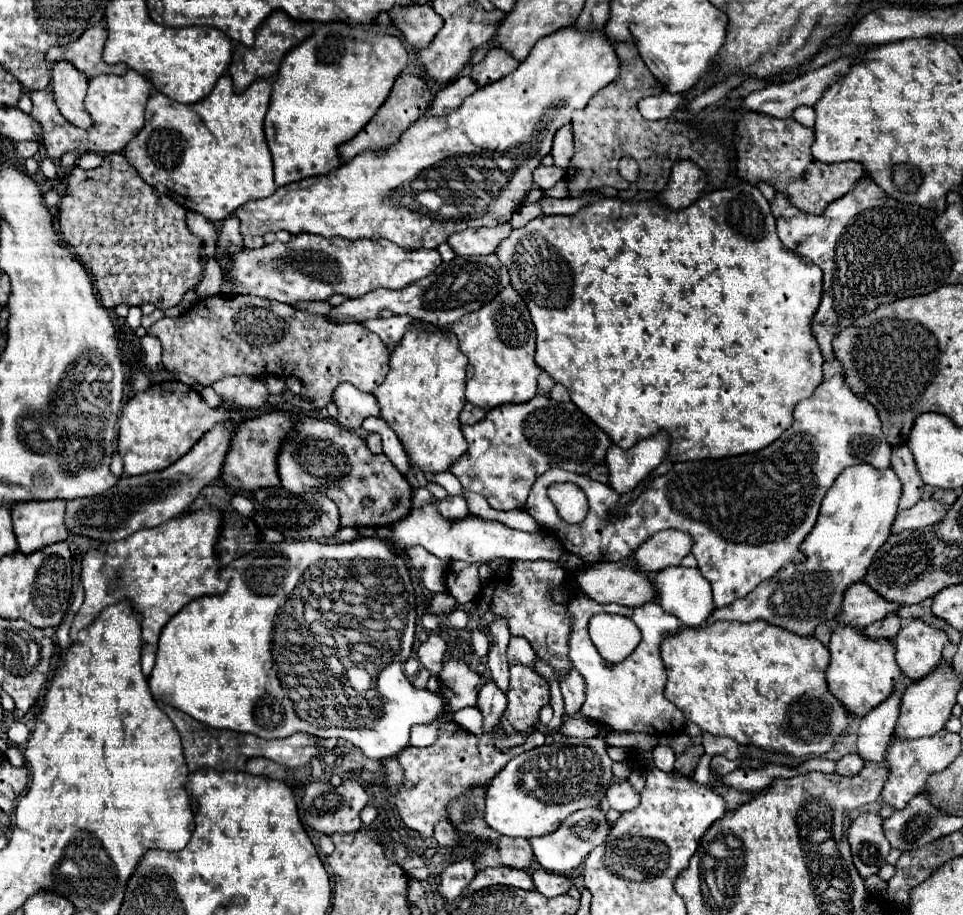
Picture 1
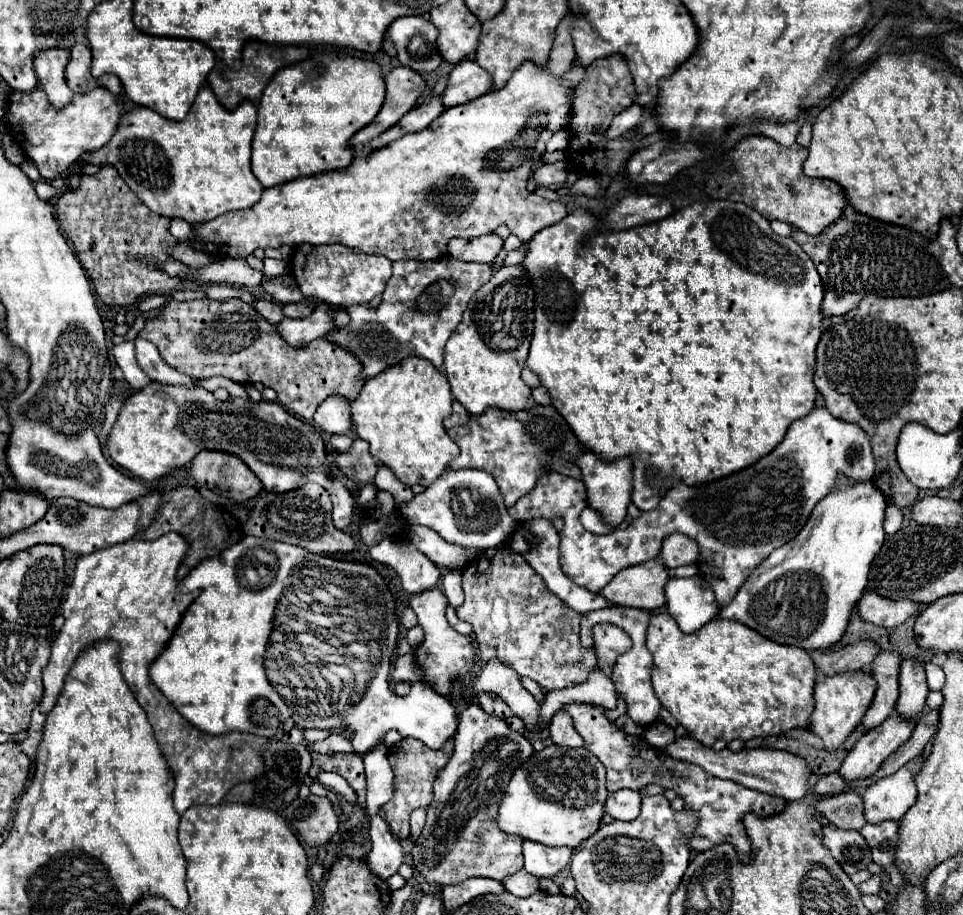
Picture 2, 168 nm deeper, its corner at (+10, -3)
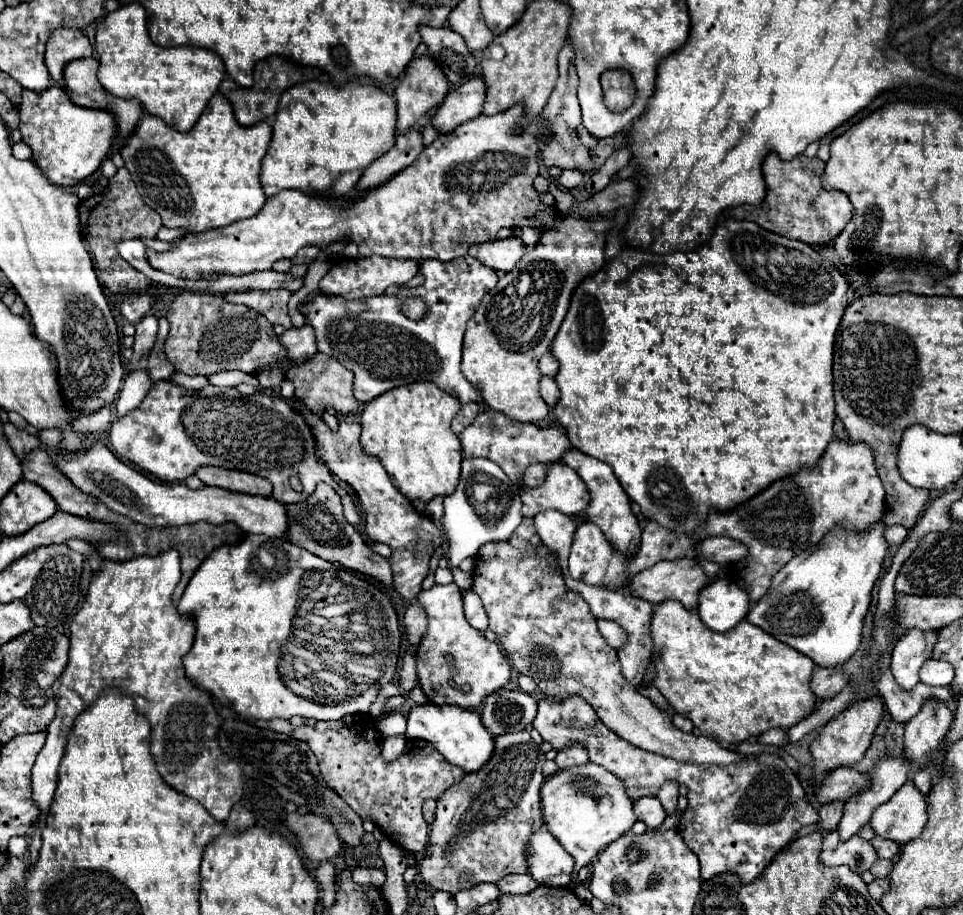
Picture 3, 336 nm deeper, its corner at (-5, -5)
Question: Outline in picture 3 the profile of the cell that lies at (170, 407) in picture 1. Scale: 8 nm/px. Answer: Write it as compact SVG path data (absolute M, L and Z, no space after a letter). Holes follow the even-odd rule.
M157 381L147 391L145 399L139 407L129 411L123 417L113 419L109 429L109 439L113 445L113 451L131 463L139 465L141 469L149 471L151 475L159 477L165 483L183 481L185 477L193 475L199 467L213 465L213 467L227 467L237 471L247 471L259 477L265 477L273 485L273 497L285 505L305 501L319 481L329 483L343 501L343 515L351 525L361 523L361 515L357 513L357 507L353 503L353 497L349 497L333 479L329 469L317 461L315 457L315 439L311 435L311 429L301 419L299 413L287 405L283 397L273 397L269 393L253 393L253 395L241 395L235 387L213 387L207 385L199 391L179 387L171 381ZM297 477L301 483L301 491L295 491L291 487L291 479Z

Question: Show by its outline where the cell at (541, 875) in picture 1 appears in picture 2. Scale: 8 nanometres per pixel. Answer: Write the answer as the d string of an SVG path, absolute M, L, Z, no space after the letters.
M518 871L516 875L510 875L508 879L502 881L506 891L516 895L516 897L528 897L528 895L534 895L540 885L538 885L538 879L534 875L528 875L528 871Z

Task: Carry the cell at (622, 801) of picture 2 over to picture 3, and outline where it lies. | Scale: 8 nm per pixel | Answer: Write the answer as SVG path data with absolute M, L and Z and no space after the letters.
M641 797L641 799L637 799L635 801L635 815L649 829L657 829L667 817L667 813L665 813L665 809L663 809L663 805L659 803L657 797Z

